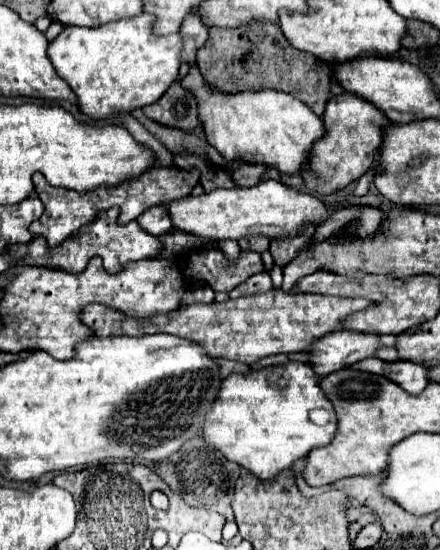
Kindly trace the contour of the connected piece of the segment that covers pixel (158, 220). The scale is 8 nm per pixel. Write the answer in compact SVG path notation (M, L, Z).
M157 205L157 207L151 207L147 211L143 211L143 215L137 219L137 223L151 231L151 235L161 235L161 233L167 233L171 229L171 221L169 221L169 213L163 205Z

